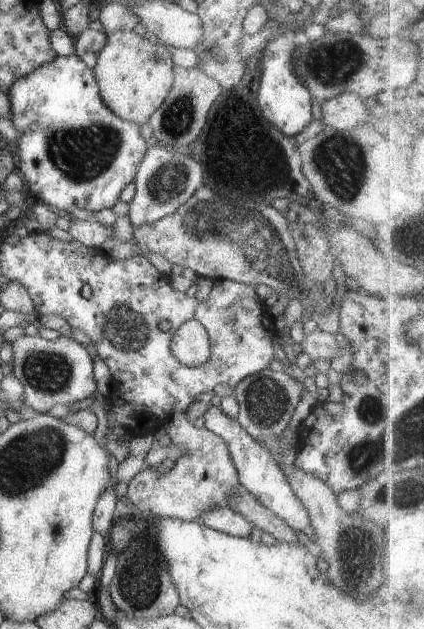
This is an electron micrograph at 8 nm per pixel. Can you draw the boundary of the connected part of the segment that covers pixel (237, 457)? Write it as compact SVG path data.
M210 405L203 417L204 428L223 437L226 442L242 487L246 488L264 507L283 519L291 528L297 532L304 531L312 545L315 541L315 533L310 525L309 513L298 497L294 495L292 486L280 470L271 451L248 435L238 420L228 417L218 406Z

